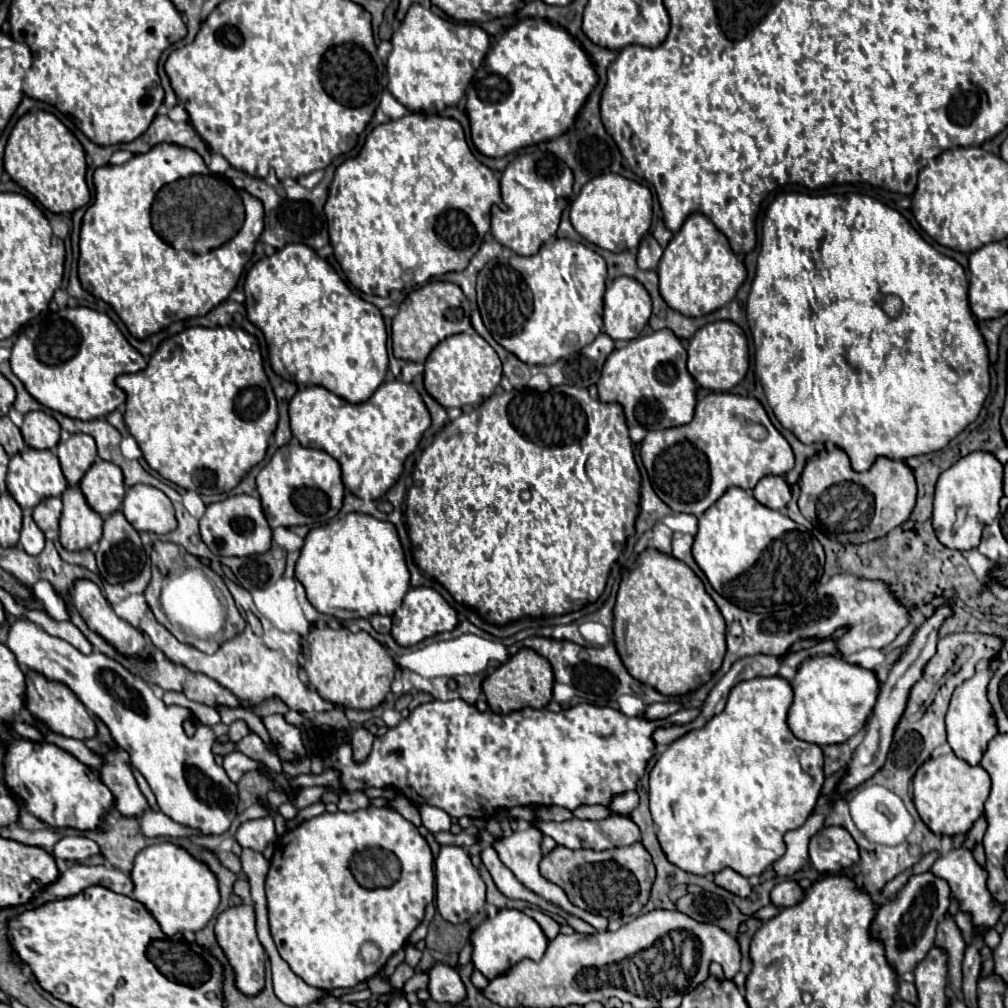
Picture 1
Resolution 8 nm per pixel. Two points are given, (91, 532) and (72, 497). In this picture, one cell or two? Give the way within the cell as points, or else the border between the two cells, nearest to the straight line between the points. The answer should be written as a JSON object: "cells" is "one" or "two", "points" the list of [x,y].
{"cells":"one","points":[[91,524]]}

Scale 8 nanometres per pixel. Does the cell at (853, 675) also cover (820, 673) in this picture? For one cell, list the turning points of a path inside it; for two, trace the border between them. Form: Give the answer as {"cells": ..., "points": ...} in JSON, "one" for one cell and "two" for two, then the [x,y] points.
{"cells":"one","points":[[832,673]]}

